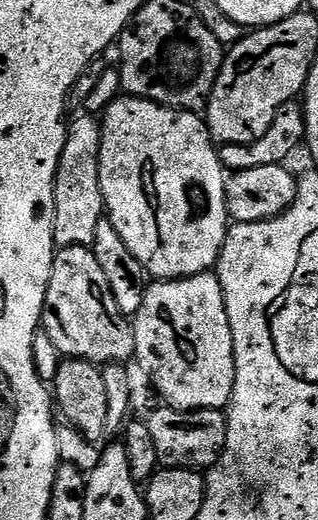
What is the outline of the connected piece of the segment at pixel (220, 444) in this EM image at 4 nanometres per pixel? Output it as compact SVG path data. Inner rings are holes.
M159 406L146 417L145 423L153 436L157 458L163 468L210 470L218 462L227 441L227 417L211 406L204 406L197 412Z

